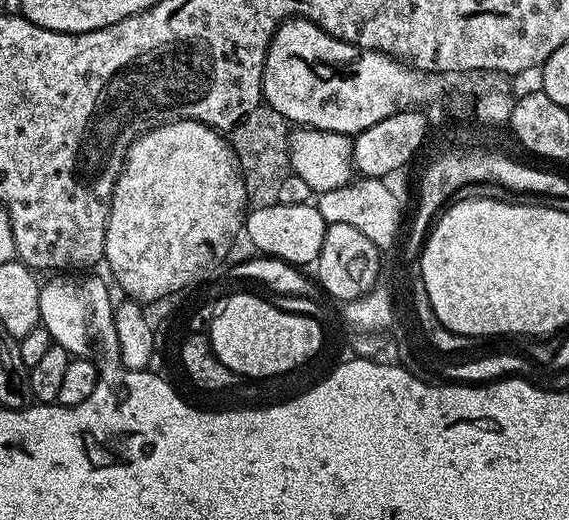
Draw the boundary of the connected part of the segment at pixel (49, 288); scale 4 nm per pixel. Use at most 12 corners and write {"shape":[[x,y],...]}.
{"shape":[[53,275],[41,285],[48,333],[116,342],[115,301],[101,277]]}

